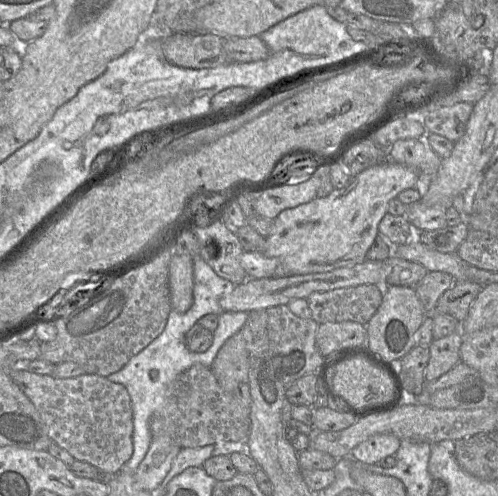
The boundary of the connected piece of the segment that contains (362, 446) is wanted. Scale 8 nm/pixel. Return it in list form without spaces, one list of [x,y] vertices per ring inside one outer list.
[[[376,434],[355,446],[349,453],[350,459],[367,464],[377,464],[383,458],[396,453],[401,439],[393,434]]]

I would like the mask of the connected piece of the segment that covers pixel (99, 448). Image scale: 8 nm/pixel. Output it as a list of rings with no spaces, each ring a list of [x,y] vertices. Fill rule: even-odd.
[[[12,362],[9,365],[9,376],[22,390],[22,392],[31,400],[35,408],[39,412],[44,424],[47,427],[47,433],[51,441],[57,444],[59,447],[67,450],[76,460],[85,461],[89,464],[99,468],[107,475],[115,475],[119,471],[125,468],[125,463],[131,458],[133,454],[133,411],[131,405],[131,398],[127,389],[119,383],[114,383],[108,380],[107,377],[95,375],[95,374],[83,374],[74,378],[55,378],[51,375],[41,375],[28,371],[20,363]]]

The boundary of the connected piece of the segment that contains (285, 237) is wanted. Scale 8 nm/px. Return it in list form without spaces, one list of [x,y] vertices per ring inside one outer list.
[[[387,160],[383,163],[377,164],[375,166],[369,167],[359,173],[358,175],[352,177],[350,182],[343,188],[334,189],[328,196],[318,198],[315,197],[312,201],[299,205],[295,208],[286,209],[282,211],[274,220],[273,228],[270,235],[266,238],[266,249],[264,255],[267,257],[277,258],[279,260],[279,265],[277,266],[274,277],[281,278],[293,275],[304,275],[312,273],[323,273],[329,272],[331,270],[342,268],[342,267],[353,267],[356,264],[362,263],[366,260],[366,254],[371,245],[373,244],[375,238],[379,234],[378,226],[382,218],[388,211],[389,202],[396,198],[402,191],[414,187],[421,186],[421,175],[414,169],[407,167],[405,165],[396,163],[392,160]]]

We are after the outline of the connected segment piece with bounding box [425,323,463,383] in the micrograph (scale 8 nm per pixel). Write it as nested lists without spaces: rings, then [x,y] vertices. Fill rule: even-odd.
[[[461,323],[460,328],[451,334],[442,337],[440,339],[433,340],[429,346],[430,357],[425,369],[425,381],[433,382],[440,378],[442,375],[447,373],[450,369],[452,369],[456,364],[459,363],[460,356],[460,346],[462,343],[462,330],[461,330]]]

